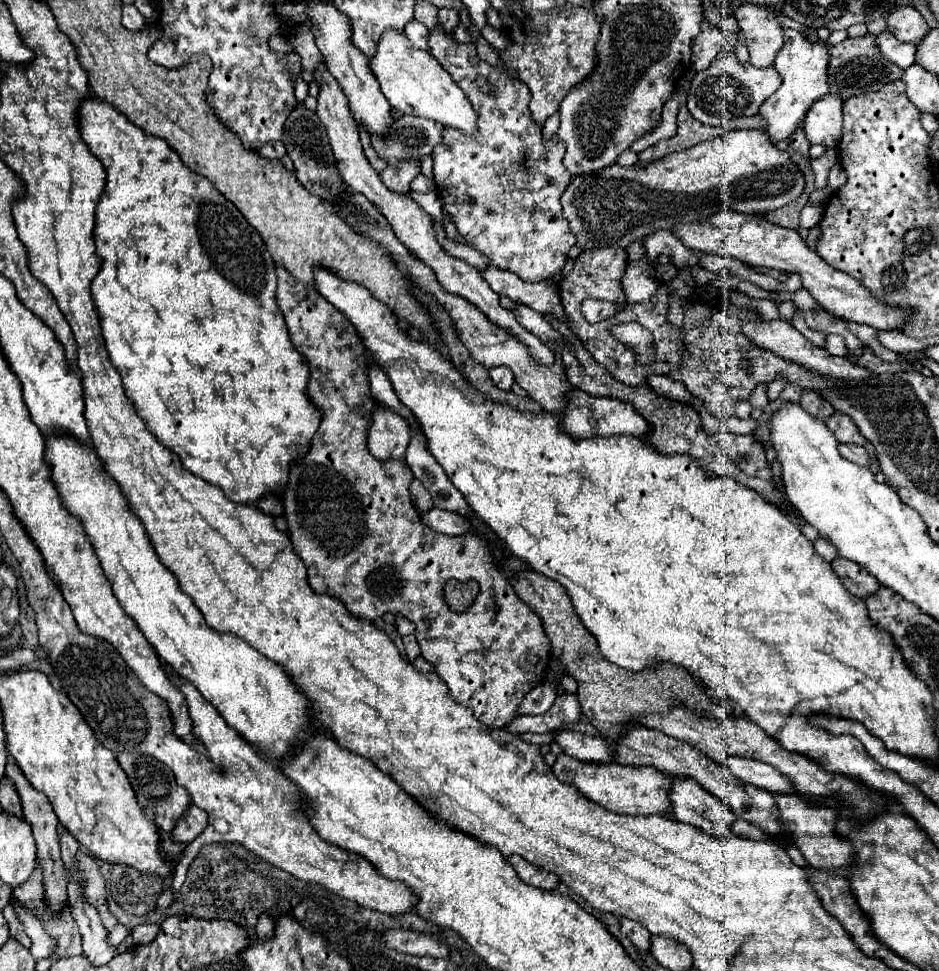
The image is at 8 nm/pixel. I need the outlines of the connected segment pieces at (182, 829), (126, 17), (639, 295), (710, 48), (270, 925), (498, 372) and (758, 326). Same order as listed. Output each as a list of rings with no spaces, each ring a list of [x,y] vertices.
[[[190,804],[186,814],[176,822],[176,826],[172,830],[172,840],[190,844],[206,828],[206,824],[208,824],[208,816],[204,814],[204,810]]]
[[[124,6],[122,8],[122,26],[130,32],[140,32],[146,26],[144,16],[136,10],[136,6]]]
[[[630,262],[624,274],[624,292],[628,302],[646,302],[652,294],[656,294],[658,282],[654,280],[648,262]]]
[[[704,28],[694,44],[692,44],[692,66],[696,72],[702,72],[710,66],[710,62],[716,58],[724,44],[726,34],[720,28]]]
[[[260,914],[256,924],[256,936],[262,940],[271,939],[274,936],[274,918],[270,914]]]
[[[498,366],[498,368],[492,368],[490,370],[490,376],[494,380],[494,384],[500,388],[500,390],[510,390],[512,384],[514,384],[514,374],[508,366]]]
[[[772,320],[772,322],[744,322],[742,324],[742,332],[748,336],[748,338],[754,338],[754,342],[774,354],[780,354],[782,358],[786,360],[792,360],[792,362],[800,362],[802,366],[818,372],[818,374],[824,374],[824,376],[834,376],[834,378],[844,378],[844,380],[860,380],[860,378],[870,378],[872,372],[866,370],[866,368],[860,368],[852,362],[848,362],[846,358],[840,358],[840,356],[832,356],[828,354],[828,350],[824,348],[818,348],[814,346],[812,342],[808,342],[790,322],[784,322],[784,320]]]

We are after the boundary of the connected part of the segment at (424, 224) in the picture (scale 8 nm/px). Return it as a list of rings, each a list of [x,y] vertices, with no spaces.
[[[324,64],[316,66],[314,72],[314,80],[320,84],[320,94],[318,94],[318,118],[322,124],[326,124],[328,130],[328,138],[330,138],[330,146],[334,150],[336,162],[338,162],[338,170],[340,176],[344,178],[344,182],[348,182],[348,186],[354,192],[364,194],[380,212],[382,216],[386,216],[386,220],[390,222],[396,238],[410,250],[412,256],[416,256],[418,260],[422,260],[428,268],[432,268],[438,284],[456,296],[466,298],[470,304],[474,304],[478,310],[482,310],[492,322],[496,322],[498,326],[506,328],[508,332],[512,332],[516,338],[520,336],[520,340],[524,344],[528,344],[528,348],[532,350],[532,356],[540,362],[540,364],[554,364],[554,354],[548,354],[548,350],[544,350],[544,346],[540,346],[540,342],[536,342],[536,338],[532,338],[532,334],[524,334],[524,330],[520,330],[520,326],[516,326],[516,318],[512,318],[512,314],[508,314],[508,310],[504,310],[498,302],[498,294],[494,290],[490,290],[488,282],[482,278],[482,274],[466,264],[464,260],[458,260],[454,256],[450,256],[436,240],[434,228],[432,228],[432,218],[406,194],[396,194],[392,190],[388,190],[384,186],[384,182],[380,180],[380,176],[376,174],[376,170],[370,166],[370,162],[364,156],[362,144],[360,144],[360,134],[356,130],[356,124],[352,124],[352,114],[348,110],[348,100],[344,98],[338,82],[332,78],[332,74],[326,70]]]

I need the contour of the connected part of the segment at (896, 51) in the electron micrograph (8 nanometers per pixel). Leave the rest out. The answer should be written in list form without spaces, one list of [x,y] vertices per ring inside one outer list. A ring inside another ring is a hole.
[[[882,32],[876,38],[876,44],[880,46],[880,52],[890,60],[896,62],[900,68],[910,68],[916,60],[916,50],[918,44],[914,46],[912,42],[900,42],[896,38],[892,38],[892,32]]]

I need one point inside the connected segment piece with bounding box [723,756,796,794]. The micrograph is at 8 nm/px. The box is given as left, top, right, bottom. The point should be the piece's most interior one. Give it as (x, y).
(762, 775)

